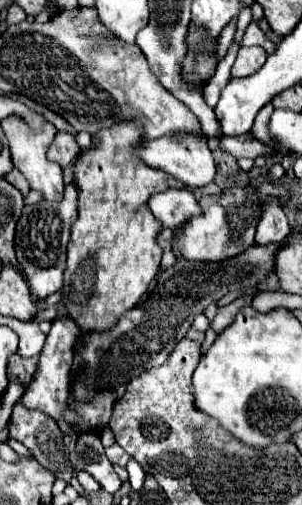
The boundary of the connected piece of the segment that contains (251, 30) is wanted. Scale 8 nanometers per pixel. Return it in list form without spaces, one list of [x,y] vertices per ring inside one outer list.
[[[252,22],[244,36],[242,36],[242,46],[262,46],[266,50],[266,54],[274,54],[276,46],[264,36],[264,32],[258,28],[258,22]]]

